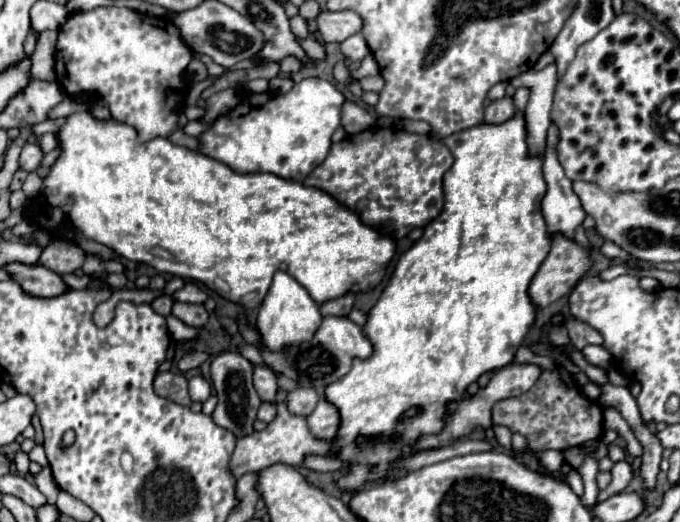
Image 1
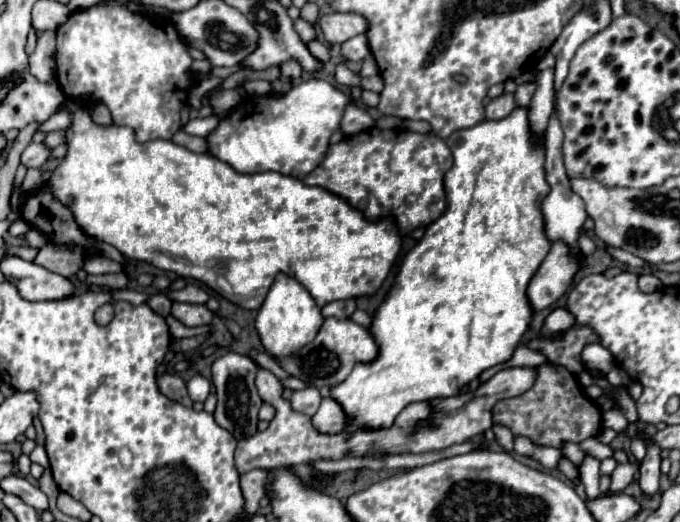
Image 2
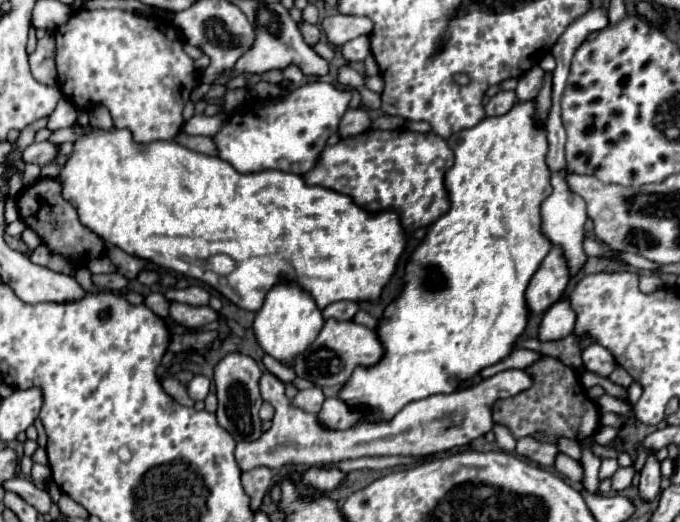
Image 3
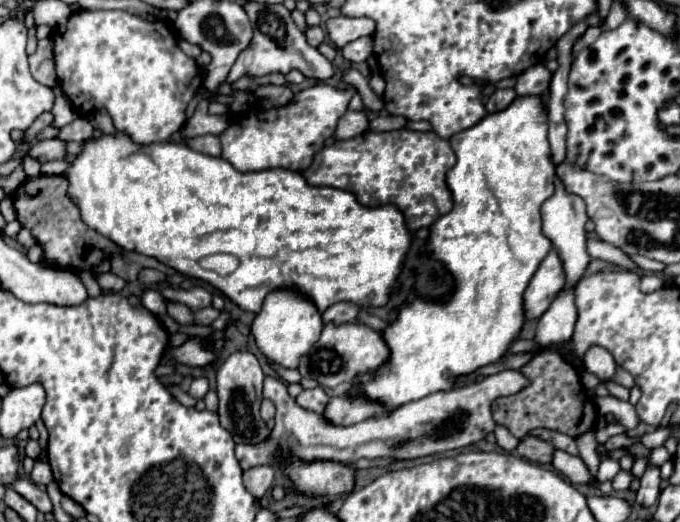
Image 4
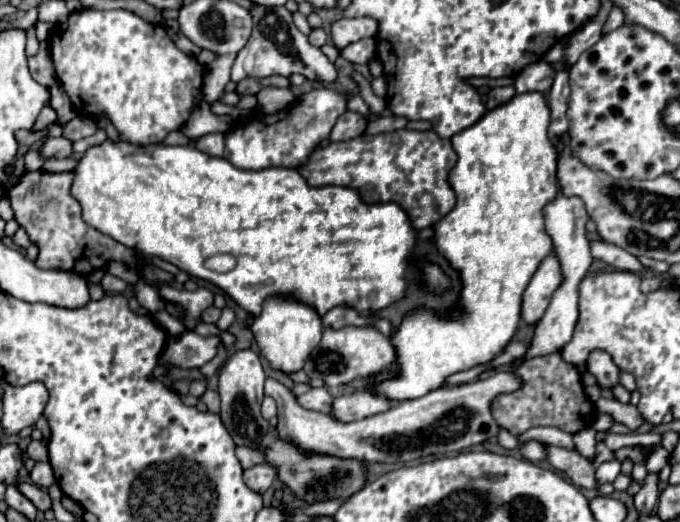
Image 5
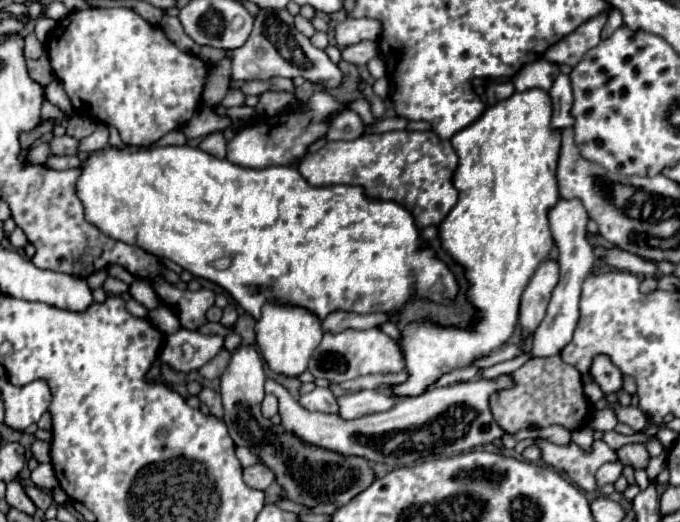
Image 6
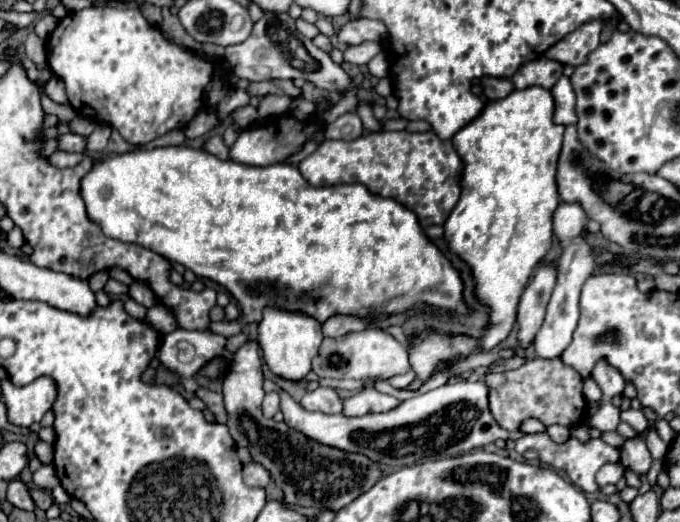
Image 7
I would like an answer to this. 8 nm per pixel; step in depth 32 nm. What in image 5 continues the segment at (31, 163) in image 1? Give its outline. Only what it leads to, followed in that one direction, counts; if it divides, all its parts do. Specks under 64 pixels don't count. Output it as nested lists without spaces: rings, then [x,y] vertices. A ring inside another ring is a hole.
[[[66,136],[60,138],[48,138],[48,142],[42,146],[44,158],[66,158],[72,156],[72,140]]]

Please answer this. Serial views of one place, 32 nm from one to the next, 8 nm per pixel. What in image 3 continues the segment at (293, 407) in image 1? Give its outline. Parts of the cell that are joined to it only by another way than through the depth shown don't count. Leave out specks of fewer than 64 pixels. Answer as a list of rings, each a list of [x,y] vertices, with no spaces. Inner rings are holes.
[[[314,386],[314,388],[308,388],[308,390],[300,390],[292,402],[294,402],[294,406],[298,406],[304,412],[318,414],[322,404],[324,404],[324,400],[326,400],[324,392],[318,386]]]

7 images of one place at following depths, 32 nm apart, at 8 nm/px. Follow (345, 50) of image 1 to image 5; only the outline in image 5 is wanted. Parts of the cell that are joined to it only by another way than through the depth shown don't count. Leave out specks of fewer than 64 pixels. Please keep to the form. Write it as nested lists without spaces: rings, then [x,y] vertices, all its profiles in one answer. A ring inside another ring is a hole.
[[[358,40],[356,44],[342,48],[340,54],[352,64],[368,64],[372,58],[376,58],[376,40]]]

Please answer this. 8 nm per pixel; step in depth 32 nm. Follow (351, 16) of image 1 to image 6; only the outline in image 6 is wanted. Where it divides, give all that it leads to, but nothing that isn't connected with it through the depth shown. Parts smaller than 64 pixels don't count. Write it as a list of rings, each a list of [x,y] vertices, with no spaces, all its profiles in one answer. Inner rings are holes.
[[[348,18],[334,30],[338,46],[352,46],[362,40],[380,40],[382,24],[372,18]]]

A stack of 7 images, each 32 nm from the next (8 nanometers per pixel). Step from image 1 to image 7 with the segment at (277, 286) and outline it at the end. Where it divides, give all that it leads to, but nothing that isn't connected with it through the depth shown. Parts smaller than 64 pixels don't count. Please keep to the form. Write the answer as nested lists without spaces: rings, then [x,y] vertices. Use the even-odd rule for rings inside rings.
[[[266,308],[264,318],[258,324],[258,342],[270,372],[290,382],[300,382],[312,372],[312,358],[320,350],[322,340],[324,336],[320,322],[312,320],[310,316],[300,316],[300,312],[280,312],[276,308]]]

